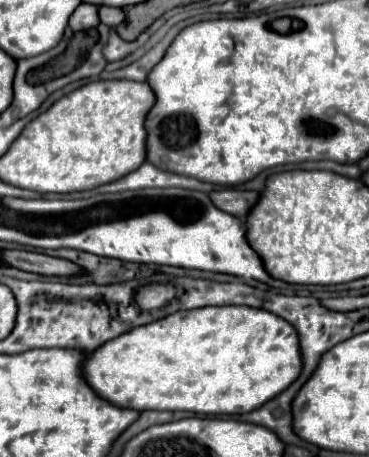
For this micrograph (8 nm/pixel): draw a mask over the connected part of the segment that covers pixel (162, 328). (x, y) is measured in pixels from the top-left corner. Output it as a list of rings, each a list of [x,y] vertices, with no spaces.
[[[223,305],[223,307],[201,307],[201,309],[191,309],[191,311],[177,311],[165,319],[159,319],[155,323],[149,323],[145,327],[137,327],[121,337],[117,341],[105,343],[101,349],[95,349],[89,353],[89,359],[85,361],[85,379],[87,383],[95,389],[95,393],[109,403],[117,407],[127,407],[127,409],[137,409],[137,411],[147,411],[147,409],[159,409],[159,411],[189,411],[189,413],[203,413],[203,415],[241,415],[249,413],[253,409],[259,409],[273,397],[277,397],[283,389],[287,389],[299,375],[301,375],[301,345],[299,345],[299,333],[291,323],[285,319],[265,311],[265,309],[255,309],[255,307],[233,307],[233,305]]]

